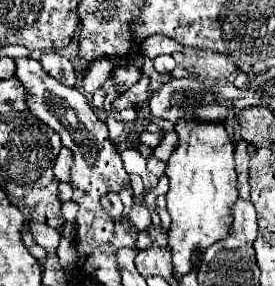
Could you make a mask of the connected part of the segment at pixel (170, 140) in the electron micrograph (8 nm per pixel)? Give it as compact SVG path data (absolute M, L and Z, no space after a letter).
M152 115L151 121L156 123L158 126L162 126L162 129L166 129L166 137L164 137L164 139L162 139L162 143L154 149L154 155L156 155L158 159L162 159L162 161L168 161L168 159L170 159L170 155L174 153L174 147L178 145L178 143L176 143L176 141L178 141L178 135L176 135L174 124L170 123L170 121L160 119Z

